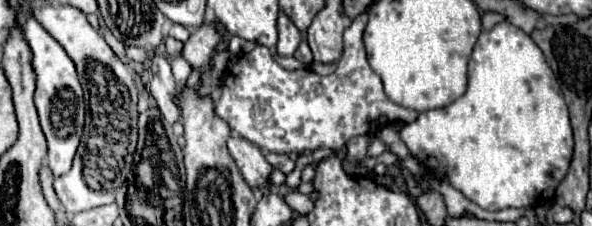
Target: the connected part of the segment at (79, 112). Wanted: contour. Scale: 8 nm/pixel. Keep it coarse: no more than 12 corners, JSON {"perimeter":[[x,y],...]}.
{"perimeter":[[33,19],[35,107],[53,175],[71,169],[85,103],[73,61]]}

